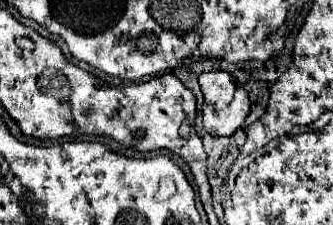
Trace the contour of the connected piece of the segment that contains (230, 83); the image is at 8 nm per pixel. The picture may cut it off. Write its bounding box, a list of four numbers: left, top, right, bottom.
[199,71,249,137]

